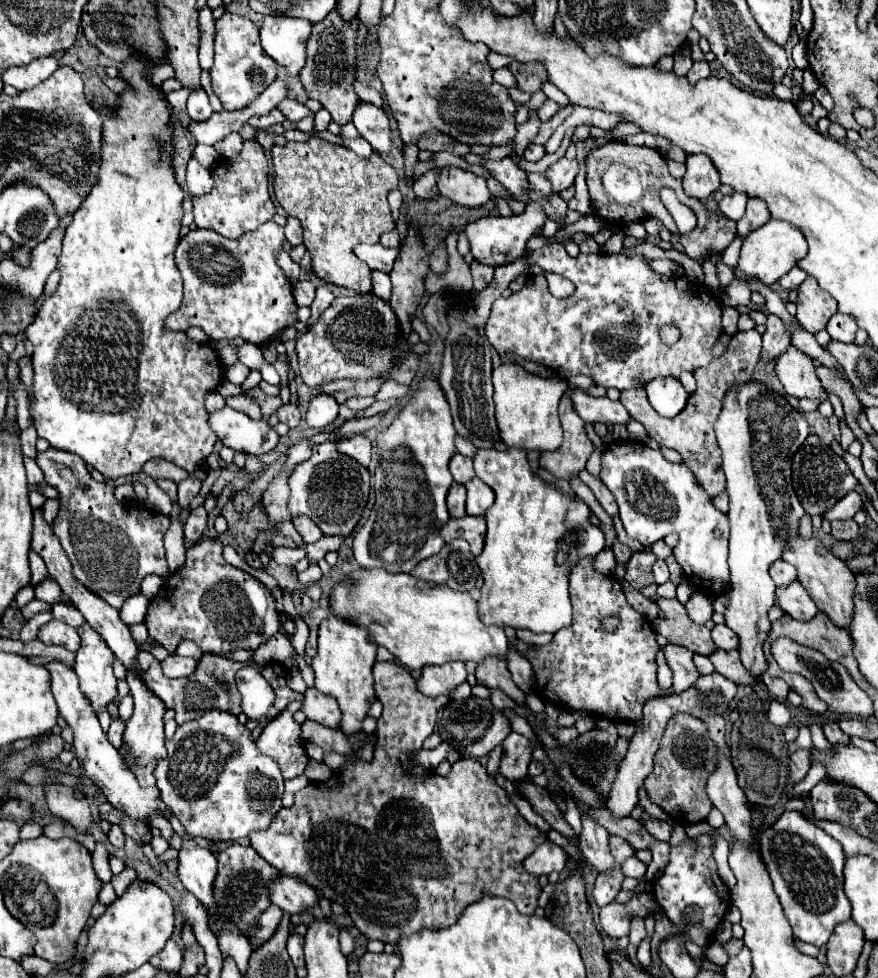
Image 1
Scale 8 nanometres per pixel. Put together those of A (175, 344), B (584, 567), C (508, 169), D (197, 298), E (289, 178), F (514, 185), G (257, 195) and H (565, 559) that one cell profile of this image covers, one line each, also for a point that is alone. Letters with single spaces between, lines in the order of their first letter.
A
B
C F
D
E
G
H

